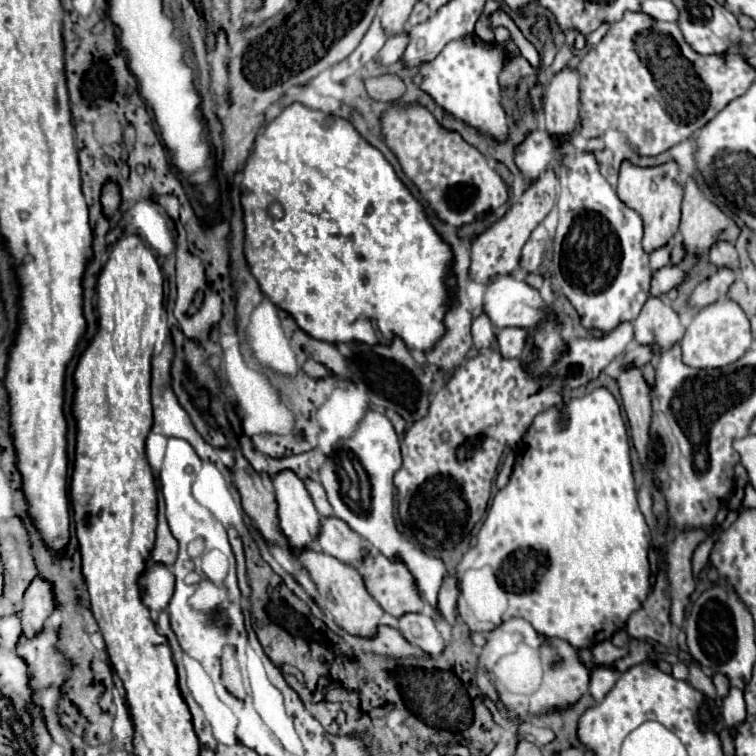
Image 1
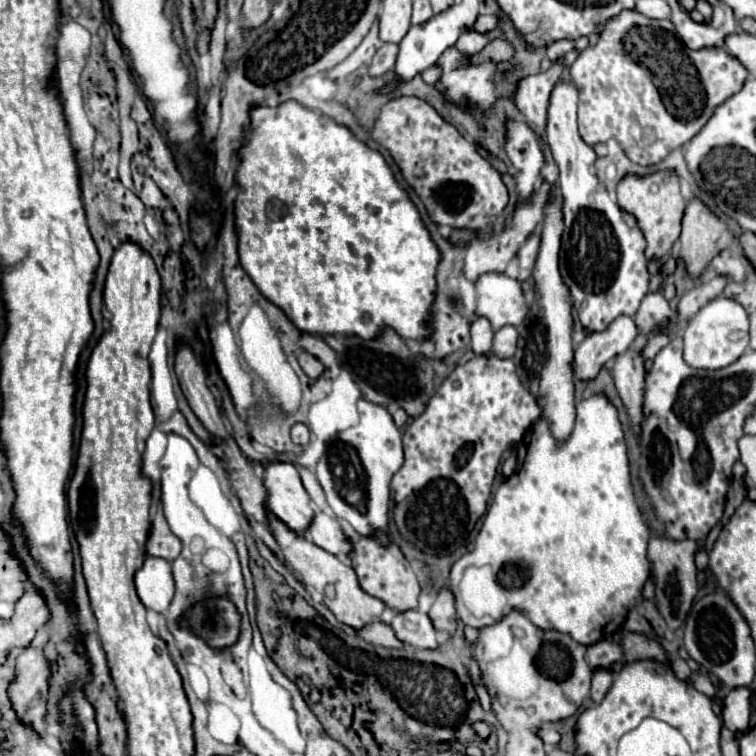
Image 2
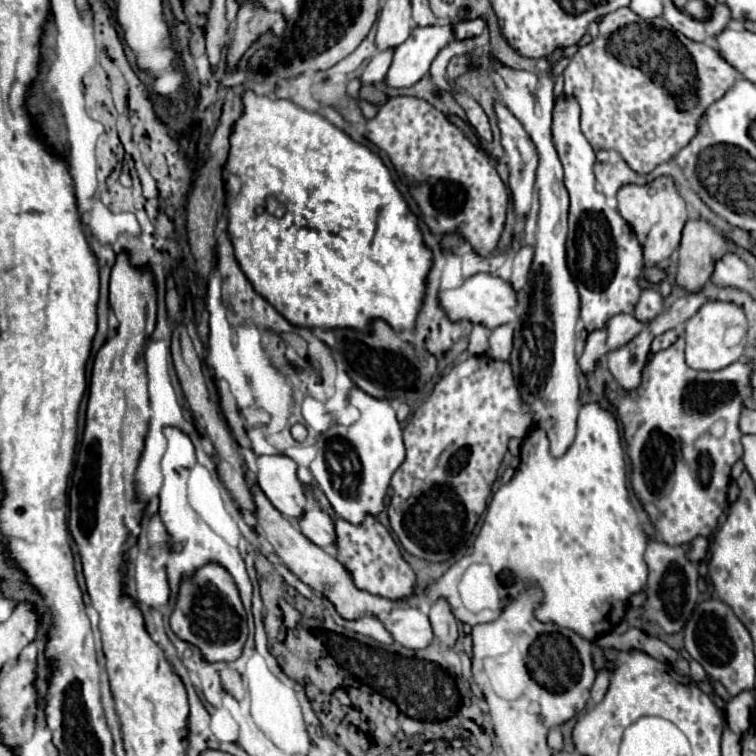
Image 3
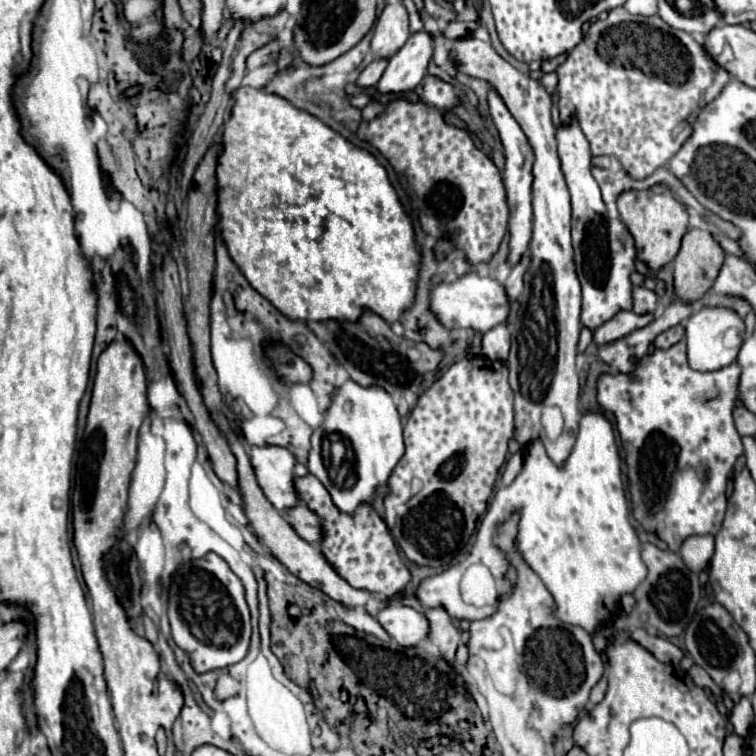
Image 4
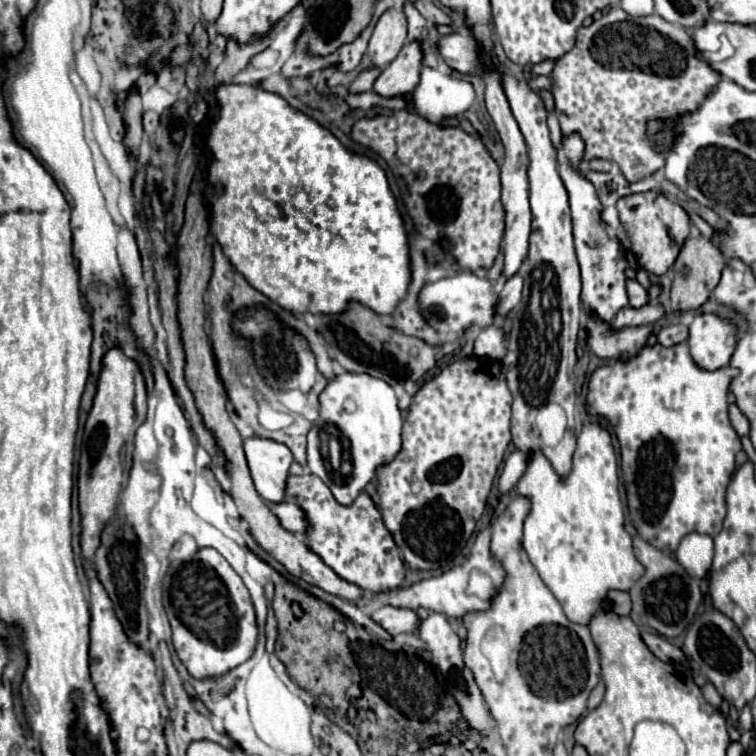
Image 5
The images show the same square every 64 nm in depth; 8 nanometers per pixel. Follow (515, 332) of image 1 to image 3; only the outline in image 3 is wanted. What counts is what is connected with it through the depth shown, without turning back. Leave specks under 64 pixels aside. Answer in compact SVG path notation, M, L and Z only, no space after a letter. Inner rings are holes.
M506 324L500 328L494 328L488 338L486 354L494 360L508 360L510 352L512 352L512 328Z

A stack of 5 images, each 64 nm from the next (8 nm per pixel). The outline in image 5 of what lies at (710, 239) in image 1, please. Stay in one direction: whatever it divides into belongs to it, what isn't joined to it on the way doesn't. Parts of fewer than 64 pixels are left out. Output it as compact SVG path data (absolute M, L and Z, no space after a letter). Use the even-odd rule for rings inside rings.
M704 236L688 238L676 264L674 264L676 278L672 282L672 304L670 304L672 314L698 310L710 298L716 284L720 282L720 274L722 274L724 264L726 264L726 260L724 260L722 252L708 238L704 238ZM684 270L686 270L686 274L684 274Z

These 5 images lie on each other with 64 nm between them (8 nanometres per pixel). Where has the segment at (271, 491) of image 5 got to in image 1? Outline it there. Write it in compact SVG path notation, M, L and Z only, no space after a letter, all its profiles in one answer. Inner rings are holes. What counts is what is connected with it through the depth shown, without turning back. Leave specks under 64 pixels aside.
M282 470L272 476L272 484L278 502L280 528L288 538L290 548L296 552L312 548L320 530L320 514L316 512L304 482L292 470Z

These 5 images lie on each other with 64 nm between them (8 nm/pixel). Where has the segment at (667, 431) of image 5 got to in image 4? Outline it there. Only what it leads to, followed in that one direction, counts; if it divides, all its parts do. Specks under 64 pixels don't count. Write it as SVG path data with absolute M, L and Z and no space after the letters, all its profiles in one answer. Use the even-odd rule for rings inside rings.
M680 340L678 344L674 344L668 350L660 350L654 348L650 354L646 354L636 368L630 374L600 374L598 382L596 382L596 400L600 404L602 410L610 412L616 418L616 428L620 432L620 440L622 440L622 448L624 448L624 460L626 460L626 478L628 478L628 488L630 488L630 496L632 496L632 514L634 518L640 522L640 526L646 532L654 532L662 542L668 544L668 548L678 550L680 544L692 536L692 534L716 534L720 530L720 524L724 520L724 512L726 512L726 494L728 494L728 480L734 468L736 458L744 452L742 450L742 442L740 442L740 434L736 432L734 424L732 424L732 408L736 402L736 386L740 380L740 368L736 364L730 364L726 368L714 370L714 372L696 372L688 366L686 360L686 340Z

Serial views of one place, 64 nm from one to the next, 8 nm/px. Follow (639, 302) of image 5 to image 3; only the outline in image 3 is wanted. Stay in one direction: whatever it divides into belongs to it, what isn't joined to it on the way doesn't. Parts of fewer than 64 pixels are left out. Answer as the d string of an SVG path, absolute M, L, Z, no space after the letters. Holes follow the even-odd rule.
M646 288L642 294L640 294L640 300L634 308L634 316L642 322L650 322L654 320L658 314L662 312L662 296L660 292L656 290L650 290Z

